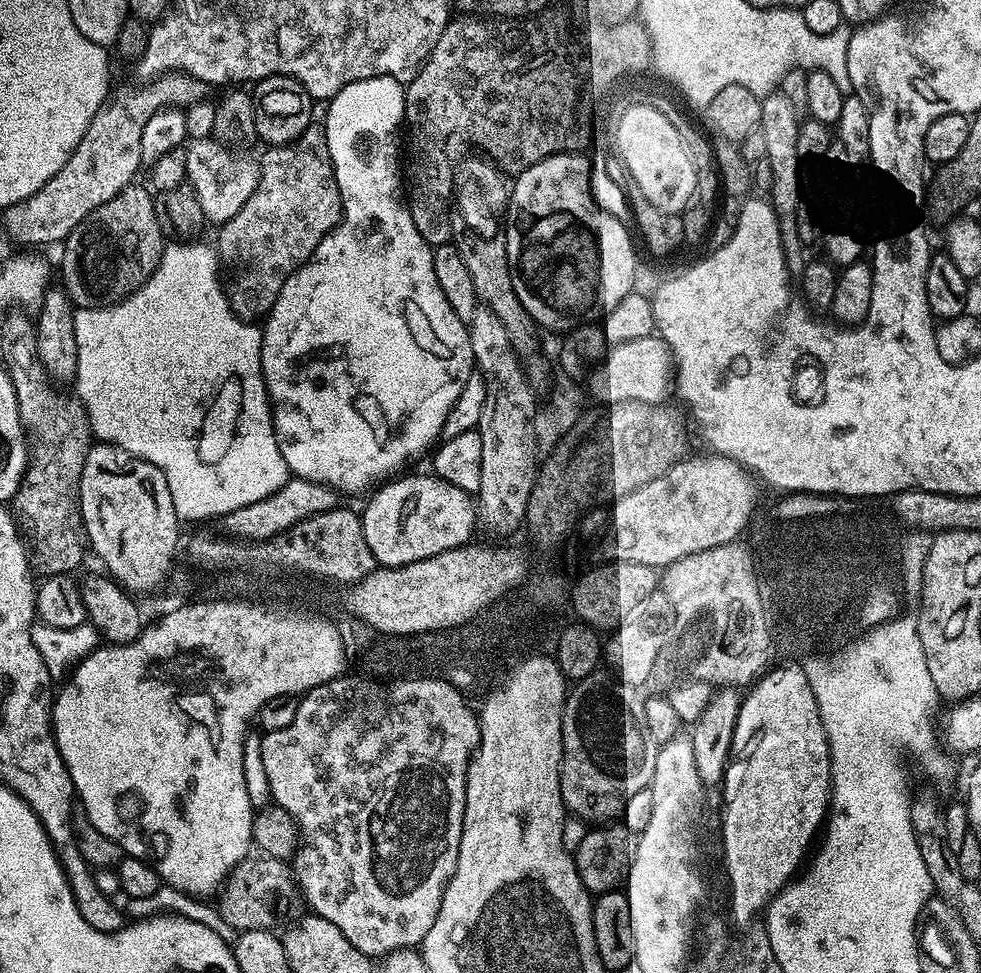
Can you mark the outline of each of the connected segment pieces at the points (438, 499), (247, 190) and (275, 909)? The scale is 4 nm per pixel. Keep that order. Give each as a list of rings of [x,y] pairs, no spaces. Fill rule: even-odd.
[[[435,474],[427,475],[401,475],[383,486],[377,487],[371,493],[372,501],[362,508],[366,546],[370,546],[377,565],[397,568],[403,564],[418,562],[422,558],[430,558],[434,554],[442,554],[446,550],[461,548],[463,544],[469,543],[473,539],[472,531],[478,528],[478,508],[473,497],[466,490],[458,490],[458,486],[440,479]]]
[[[216,138],[193,140],[187,149],[186,182],[194,190],[198,206],[202,206],[205,221],[213,226],[222,225],[234,218],[234,214],[246,206],[246,198],[254,194],[260,177],[257,161],[248,156],[239,156],[236,152],[227,152]]]
[[[260,854],[257,857],[257,860],[245,858],[242,863],[236,864],[218,893],[221,921],[240,932],[279,929],[280,918],[286,917],[300,904],[300,892],[287,863],[275,860],[273,856]]]

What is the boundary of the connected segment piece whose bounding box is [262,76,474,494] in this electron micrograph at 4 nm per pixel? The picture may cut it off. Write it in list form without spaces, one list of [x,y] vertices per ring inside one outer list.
[[[375,76],[350,82],[337,96],[327,101],[328,113],[324,116],[322,139],[326,146],[330,146],[329,157],[336,171],[344,214],[336,228],[326,234],[322,242],[318,242],[308,261],[294,274],[290,274],[290,278],[286,278],[274,306],[262,324],[262,378],[268,391],[268,402],[272,406],[272,425],[278,450],[282,450],[282,458],[286,458],[286,466],[293,477],[324,484],[337,494],[367,493],[373,486],[395,477],[407,460],[422,455],[428,447],[431,449],[441,439],[447,415],[474,371],[467,323],[458,318],[450,302],[446,302],[446,294],[442,294],[442,286],[438,286],[438,278],[434,278],[433,245],[426,243],[422,234],[418,234],[418,226],[414,226],[414,218],[406,203],[406,188],[402,183],[402,144],[396,141],[392,133],[402,128],[404,90],[405,85],[393,76]]]

